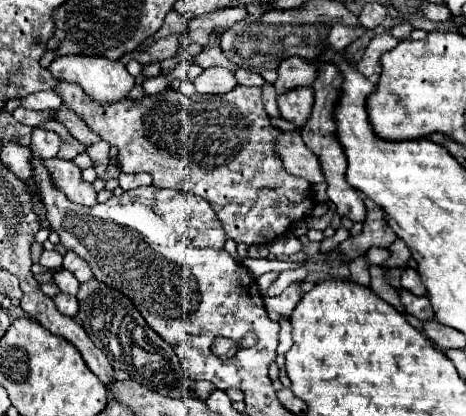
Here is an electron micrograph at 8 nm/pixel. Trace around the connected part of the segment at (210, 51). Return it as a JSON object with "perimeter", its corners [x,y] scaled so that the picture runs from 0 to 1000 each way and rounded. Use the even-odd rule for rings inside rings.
{"perimeter":[[[455,72],[446,87],[446,106],[421,130],[421,154],[433,163],[451,163],[451,159],[481,159],[489,168],[506,168],[511,159],[498,154],[472,120],[468,96],[464,96],[464,77]]]}

